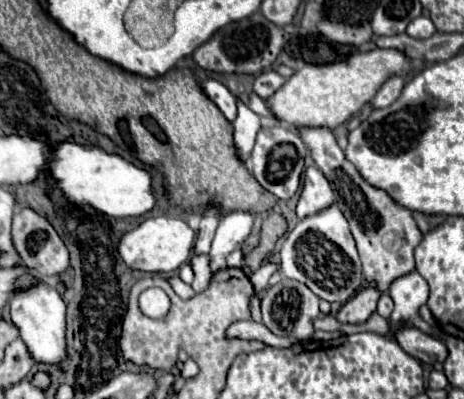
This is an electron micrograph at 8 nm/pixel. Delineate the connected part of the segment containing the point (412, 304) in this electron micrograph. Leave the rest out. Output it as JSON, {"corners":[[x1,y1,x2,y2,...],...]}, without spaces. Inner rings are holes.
{"corners":[[409,272,409,274,393,280,391,286,389,286,389,296,395,302,395,310,389,318,393,326,397,326,397,322,405,320,407,324,423,330,425,334,429,334,433,338,439,338,439,328,427,324,419,316,419,308,429,298,429,286,417,272]]}

